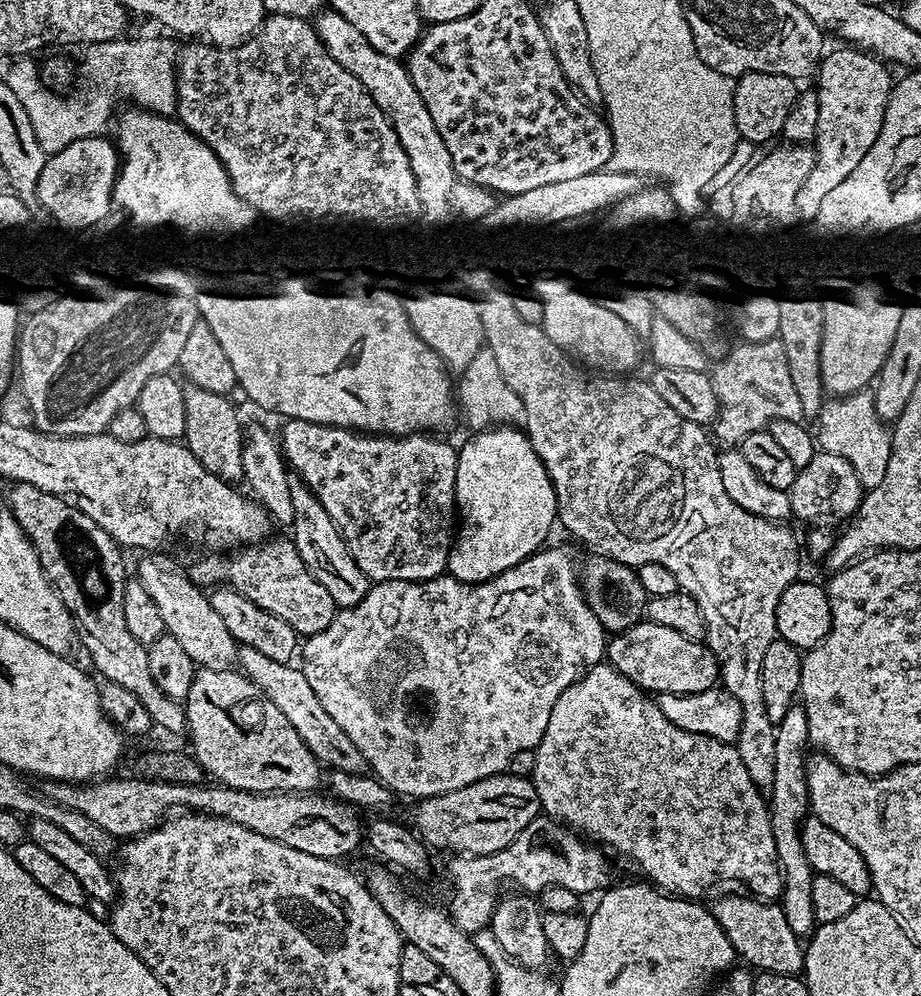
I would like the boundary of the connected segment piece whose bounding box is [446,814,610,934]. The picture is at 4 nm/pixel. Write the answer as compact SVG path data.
M547 814L536 816L534 822L530 822L530 826L526 826L526 830L510 842L510 846L494 854L456 854L448 858L446 872L452 888L449 916L459 929L469 934L487 927L500 899L500 888L508 880L517 884L515 887L521 893L527 894L538 894L546 890L546 886L566 886L566 890L574 890L581 898L587 897L587 892L603 893L610 884L608 860L603 854L597 845L581 838L559 820Z

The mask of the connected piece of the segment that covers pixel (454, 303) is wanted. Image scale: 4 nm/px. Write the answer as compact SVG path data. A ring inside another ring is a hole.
M420 292L417 296L407 297L404 300L404 309L418 338L422 338L422 342L426 342L426 346L435 350L453 373L463 372L466 366L470 366L470 358L474 358L474 354L478 354L480 349L485 347L482 318L478 318L478 306L467 294L459 296L456 292Z

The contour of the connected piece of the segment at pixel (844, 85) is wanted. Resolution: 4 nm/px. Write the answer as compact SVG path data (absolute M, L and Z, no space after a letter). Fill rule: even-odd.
M840 46L820 61L820 86L815 89L818 100L817 132L814 139L818 184L821 189L840 188L851 181L858 162L866 158L870 146L882 130L888 98L894 87L888 77L885 61L855 47Z

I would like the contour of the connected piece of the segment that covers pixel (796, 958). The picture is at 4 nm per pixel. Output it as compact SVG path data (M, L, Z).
M726 896L712 906L717 922L730 938L732 948L757 971L799 975L804 967L804 948L801 939L790 929L779 903L744 896Z

